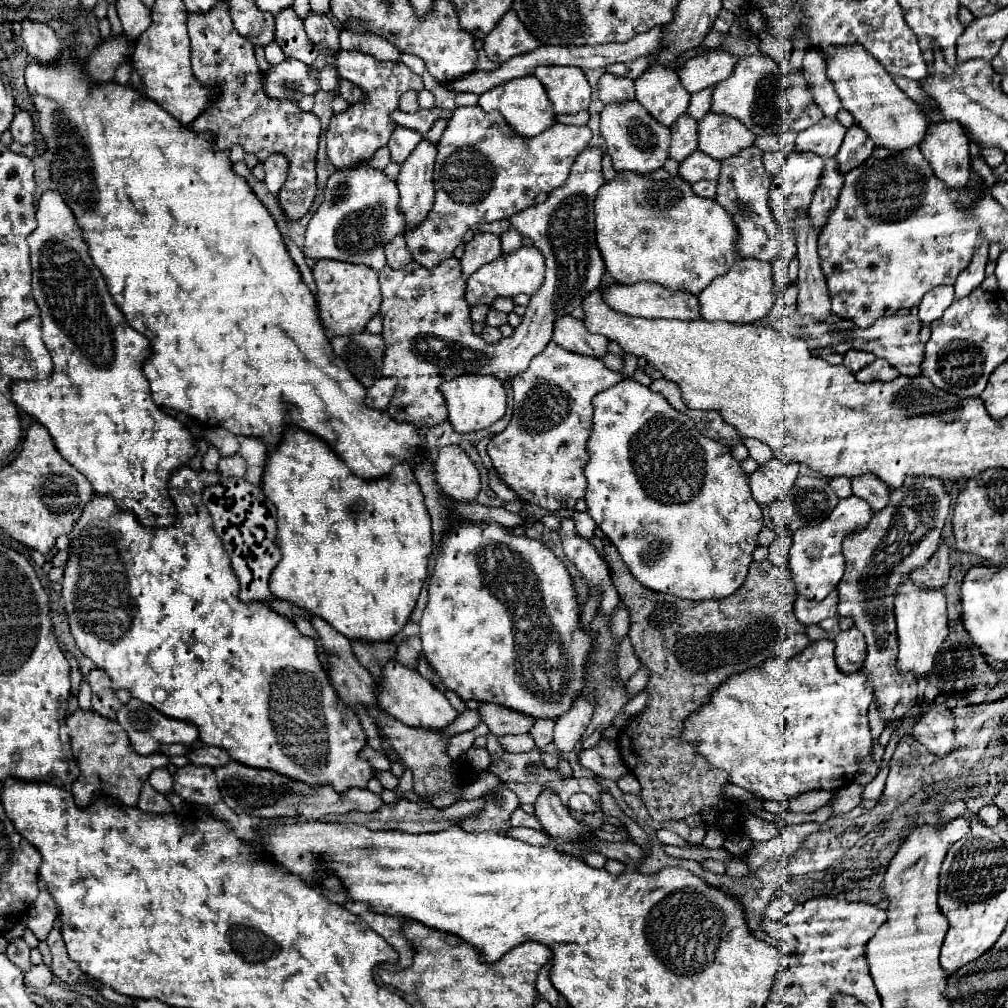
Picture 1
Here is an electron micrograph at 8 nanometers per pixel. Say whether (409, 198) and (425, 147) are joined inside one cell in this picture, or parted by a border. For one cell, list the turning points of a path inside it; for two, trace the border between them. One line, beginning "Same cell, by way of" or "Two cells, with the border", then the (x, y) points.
Same cell, by way of (418, 181)

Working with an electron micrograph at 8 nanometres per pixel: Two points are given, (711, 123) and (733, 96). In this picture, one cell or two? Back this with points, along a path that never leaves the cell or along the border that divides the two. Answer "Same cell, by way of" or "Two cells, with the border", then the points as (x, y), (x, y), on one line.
Two cells, with the border (710, 112), (725, 114), (735, 118), (737, 121), (742, 122), (757, 137)

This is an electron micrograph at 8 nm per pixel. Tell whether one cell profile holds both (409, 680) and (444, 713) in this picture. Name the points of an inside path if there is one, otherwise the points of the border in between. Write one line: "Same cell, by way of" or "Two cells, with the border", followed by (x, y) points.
Same cell, by way of (444, 711)

